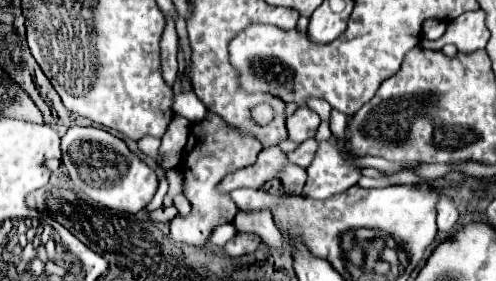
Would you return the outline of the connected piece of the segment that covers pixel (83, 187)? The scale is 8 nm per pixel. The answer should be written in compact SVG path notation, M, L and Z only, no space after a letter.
M70 127L62 137L62 163L68 167L70 179L78 191L86 197L118 211L138 213L142 211L158 191L158 175L136 157L128 145L104 129L94 127Z

